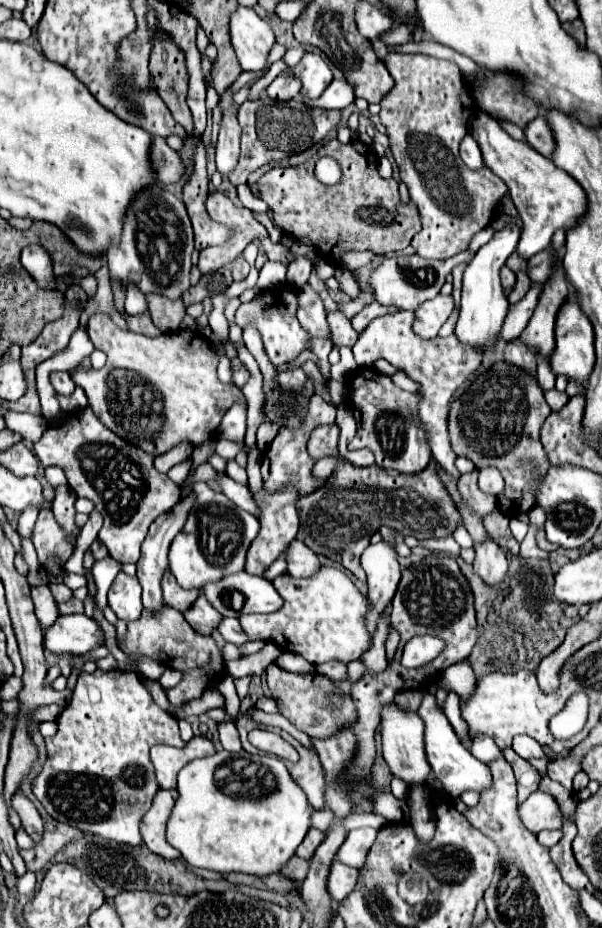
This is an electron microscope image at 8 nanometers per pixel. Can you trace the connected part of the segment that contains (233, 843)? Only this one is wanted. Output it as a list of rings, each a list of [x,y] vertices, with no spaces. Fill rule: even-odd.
[[[225,750],[216,752],[214,756],[198,758],[190,764],[186,764],[178,772],[178,794],[180,798],[176,800],[176,806],[172,810],[172,816],[168,820],[168,842],[182,852],[182,858],[194,866],[194,868],[206,868],[214,870],[220,874],[228,872],[242,872],[242,874],[254,874],[254,876],[270,876],[278,874],[280,868],[294,856],[296,846],[304,840],[308,830],[312,828],[312,808],[306,800],[304,790],[292,780],[288,768],[284,766],[282,760],[278,758],[268,758],[268,768],[276,778],[278,788],[272,794],[264,794],[256,800],[250,798],[232,798],[224,794],[220,788],[214,784],[214,772],[218,766],[222,766],[228,760],[228,752]]]

